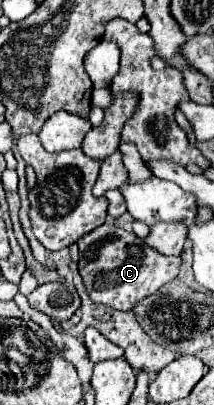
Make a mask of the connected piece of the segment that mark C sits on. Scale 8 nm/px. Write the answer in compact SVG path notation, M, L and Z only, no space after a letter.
M102 224L100 228L84 234L78 240L78 248L80 276L88 296L92 302L110 306L114 310L134 310L140 298L148 298L158 288L174 280L182 262L180 256L156 254L156 250L152 250L152 246L148 246L142 238L136 238L136 234L108 224Z

